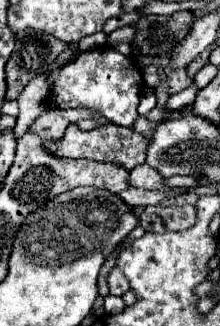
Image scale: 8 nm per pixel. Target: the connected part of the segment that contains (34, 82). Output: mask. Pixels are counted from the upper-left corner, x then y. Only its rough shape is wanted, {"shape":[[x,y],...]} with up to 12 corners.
{"shape":[[48,74],[28,82],[18,98],[16,138],[48,108]]}

